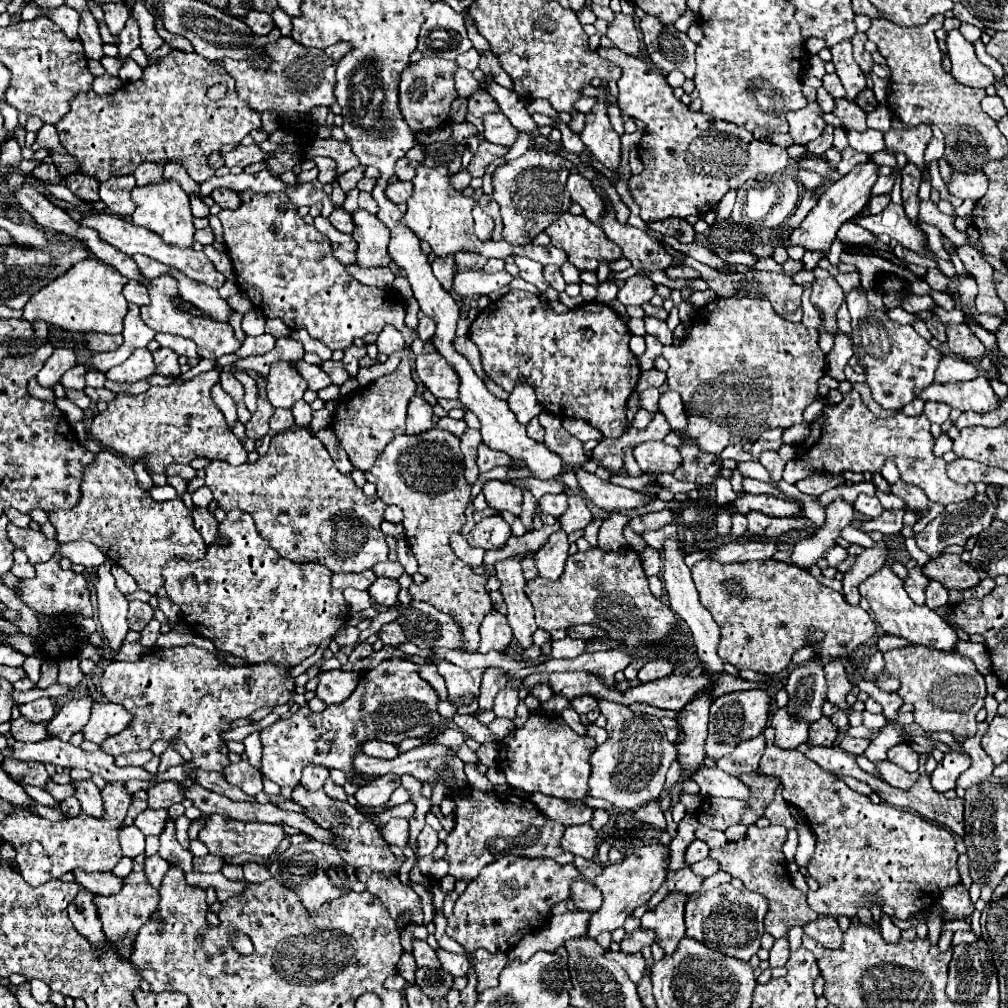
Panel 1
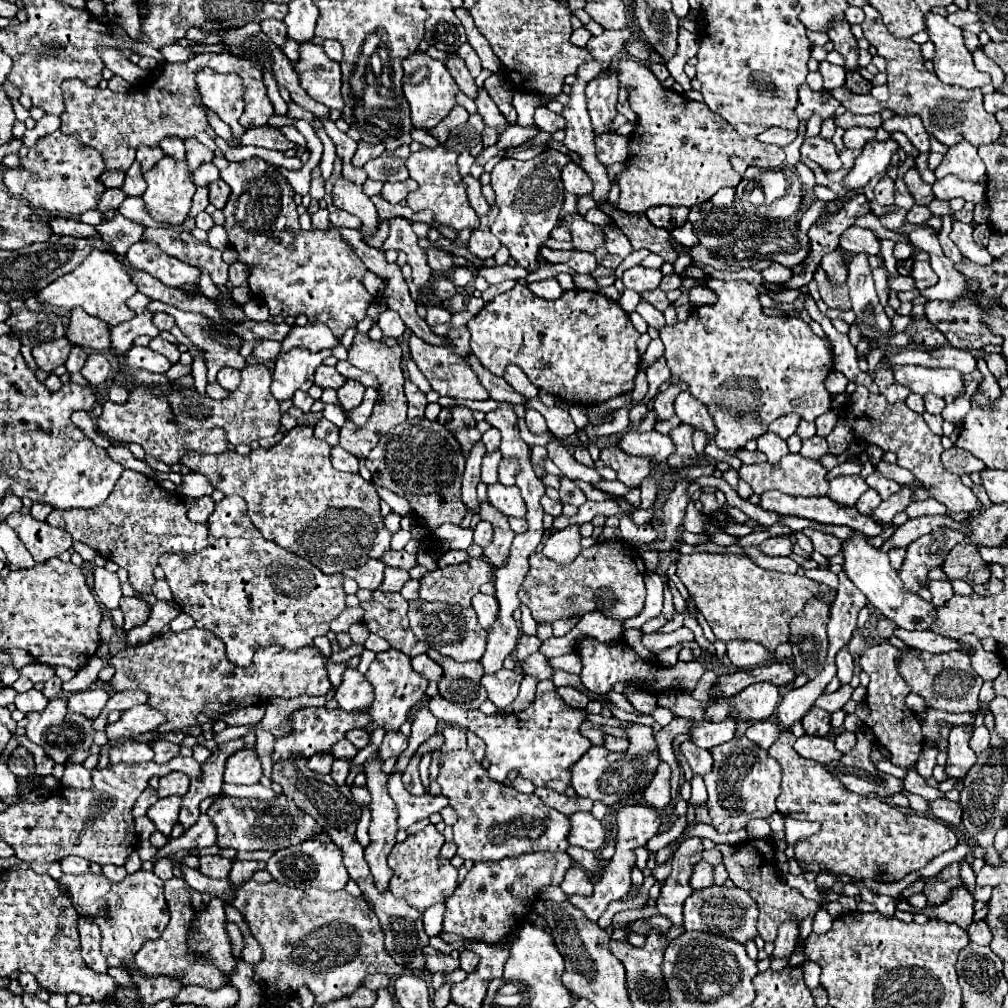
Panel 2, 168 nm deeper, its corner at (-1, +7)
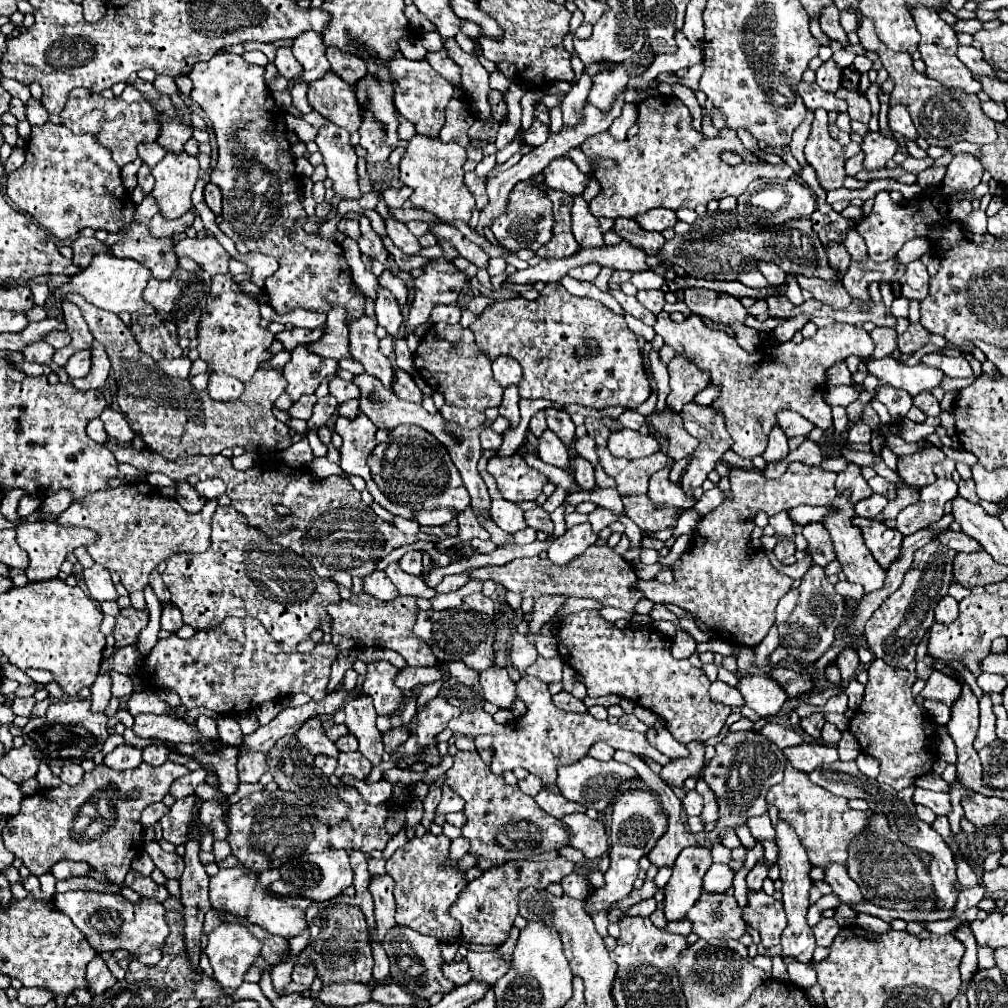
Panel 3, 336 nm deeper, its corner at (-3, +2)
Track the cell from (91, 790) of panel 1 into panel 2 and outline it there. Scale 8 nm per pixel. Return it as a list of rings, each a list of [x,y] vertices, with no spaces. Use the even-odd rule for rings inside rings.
[[[65,764],[61,784],[67,788],[91,788],[91,772],[83,764]]]

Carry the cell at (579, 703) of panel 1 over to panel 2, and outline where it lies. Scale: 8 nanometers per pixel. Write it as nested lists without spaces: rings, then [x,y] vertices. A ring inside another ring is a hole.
[[[557,688],[557,694],[563,698],[565,704],[569,704],[573,708],[585,708],[589,704],[589,698],[575,688]]]

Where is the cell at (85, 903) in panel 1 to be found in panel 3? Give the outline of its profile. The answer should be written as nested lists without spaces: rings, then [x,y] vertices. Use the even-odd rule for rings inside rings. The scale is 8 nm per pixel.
[[[95,955],[93,961],[87,965],[87,973],[85,973],[87,981],[89,981],[89,991],[95,993],[103,993],[107,989],[111,989],[115,985],[115,977],[113,973],[107,969],[105,961],[101,959],[101,955]]]

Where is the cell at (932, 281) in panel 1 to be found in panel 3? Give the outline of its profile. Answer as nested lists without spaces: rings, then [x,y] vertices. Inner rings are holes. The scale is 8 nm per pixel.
[[[917,259],[917,261],[911,261],[903,273],[903,277],[899,279],[901,283],[901,293],[907,297],[907,299],[923,299],[927,297],[929,293],[929,273],[925,269],[925,265]]]

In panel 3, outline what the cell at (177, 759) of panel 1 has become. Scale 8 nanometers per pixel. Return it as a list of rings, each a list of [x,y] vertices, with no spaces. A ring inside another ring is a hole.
[[[155,743],[155,745],[149,745],[149,747],[143,749],[143,761],[149,763],[149,765],[159,767],[159,765],[163,765],[169,759],[169,753],[171,753],[169,747]]]

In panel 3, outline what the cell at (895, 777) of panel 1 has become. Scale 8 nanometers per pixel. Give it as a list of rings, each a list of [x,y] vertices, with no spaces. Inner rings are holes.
[[[917,787],[915,795],[913,795],[913,801],[929,807],[935,815],[947,815],[951,811],[949,793],[935,793],[935,791],[927,791],[927,789]]]

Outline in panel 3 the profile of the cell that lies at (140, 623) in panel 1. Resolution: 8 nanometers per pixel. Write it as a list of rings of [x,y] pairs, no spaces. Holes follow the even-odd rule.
[[[125,607],[121,609],[119,617],[117,617],[117,625],[113,631],[115,637],[115,645],[117,647],[125,647],[131,643],[137,643],[137,635],[139,631],[149,623],[149,611],[143,609],[135,609],[135,607]]]

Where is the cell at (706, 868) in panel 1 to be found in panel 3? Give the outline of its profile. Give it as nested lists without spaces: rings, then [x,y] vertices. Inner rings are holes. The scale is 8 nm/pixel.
[[[723,845],[713,847],[711,855],[713,855],[713,863],[729,863],[731,861],[731,849],[727,849]]]

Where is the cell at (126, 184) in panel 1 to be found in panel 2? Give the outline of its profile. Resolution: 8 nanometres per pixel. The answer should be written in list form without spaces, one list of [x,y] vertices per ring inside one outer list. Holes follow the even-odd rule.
[[[133,162],[131,168],[127,170],[127,176],[125,176],[125,184],[123,184],[123,192],[125,196],[141,196],[145,192],[147,184],[143,180],[143,174],[141,174],[141,164]]]

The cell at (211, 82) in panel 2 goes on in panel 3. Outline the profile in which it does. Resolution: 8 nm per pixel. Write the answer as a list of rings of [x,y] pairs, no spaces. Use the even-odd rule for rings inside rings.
[[[227,51],[215,53],[207,63],[195,63],[189,71],[189,77],[193,81],[191,99],[199,103],[211,119],[219,145],[219,159],[211,171],[211,183],[215,183],[223,193],[223,221],[219,223],[219,229],[235,243],[245,243],[249,251],[273,255],[279,261],[279,269],[265,281],[263,287],[275,313],[285,315],[295,307],[329,313],[331,303],[337,303],[347,309],[347,323],[355,321],[365,313],[365,295],[353,285],[351,269],[345,261],[341,245],[335,241],[323,241],[319,235],[307,235],[303,231],[307,215],[303,209],[299,209],[303,205],[297,195],[297,181],[293,181],[295,159],[289,153],[291,145],[285,137],[285,113],[277,109],[271,91],[263,81],[263,71],[263,67],[251,65],[243,61],[241,55]]]

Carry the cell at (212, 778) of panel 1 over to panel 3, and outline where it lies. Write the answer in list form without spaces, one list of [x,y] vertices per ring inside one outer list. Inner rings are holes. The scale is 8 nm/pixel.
[[[173,761],[159,767],[141,763],[127,771],[97,765],[93,771],[85,773],[83,781],[75,787],[61,783],[57,789],[39,789],[35,795],[23,797],[19,815],[11,817],[7,829],[3,829],[5,847],[37,877],[49,873],[51,865],[57,861],[71,859],[89,863],[95,871],[119,885],[129,873],[131,861],[143,851],[141,811],[147,805],[161,801],[167,795],[169,785],[187,773],[189,769],[185,765]],[[131,791],[139,793],[139,797],[131,799]]]

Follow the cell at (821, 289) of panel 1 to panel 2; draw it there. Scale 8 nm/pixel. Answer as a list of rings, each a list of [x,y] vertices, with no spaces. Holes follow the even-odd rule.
[[[839,248],[823,256],[821,268],[827,272],[827,276],[833,284],[843,284],[847,280],[847,262]]]

